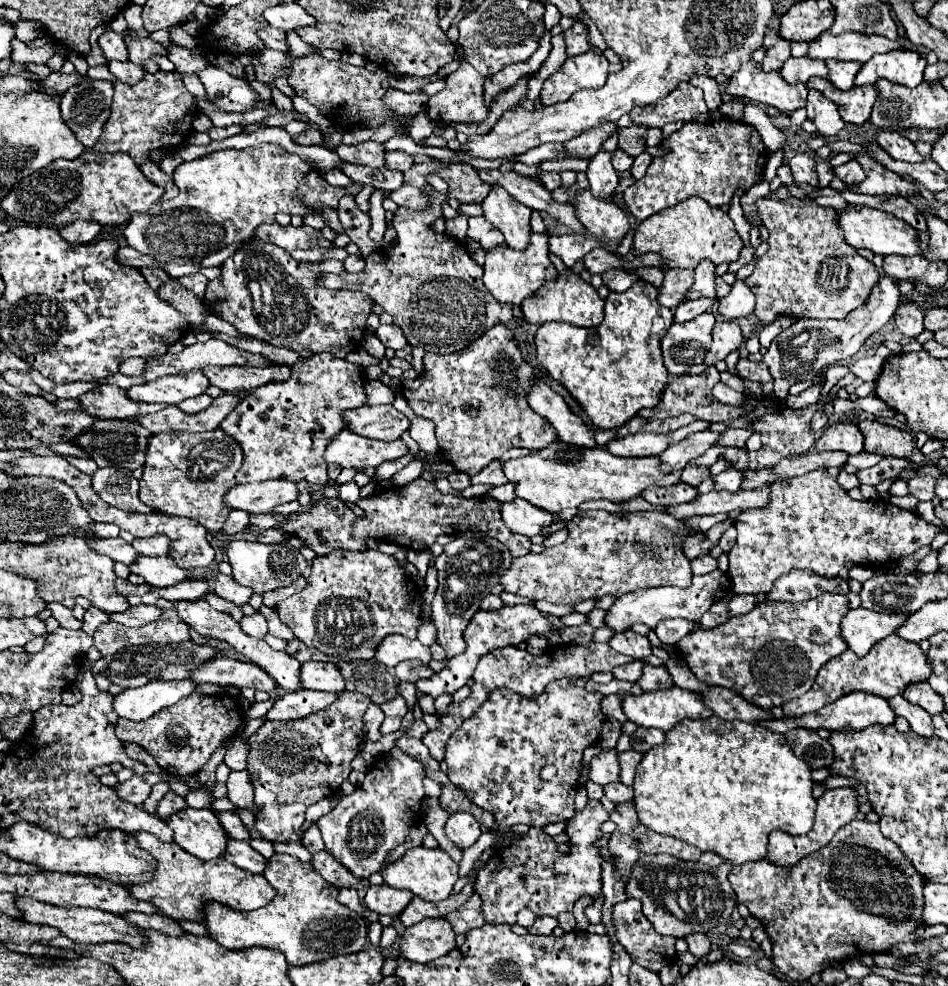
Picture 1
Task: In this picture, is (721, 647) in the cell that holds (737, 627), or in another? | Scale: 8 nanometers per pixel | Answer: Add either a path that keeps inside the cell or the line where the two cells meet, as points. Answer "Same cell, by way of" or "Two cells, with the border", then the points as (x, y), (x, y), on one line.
Same cell, by way of (718, 636)

